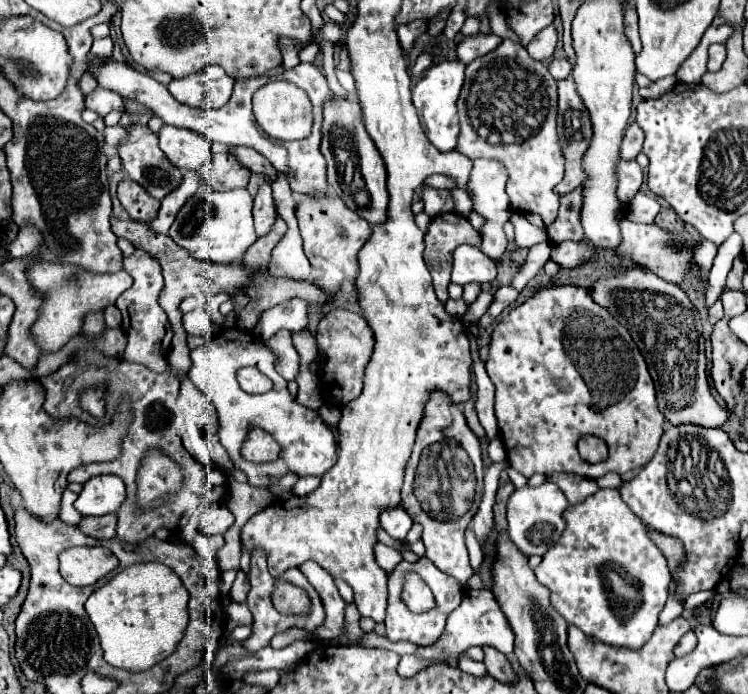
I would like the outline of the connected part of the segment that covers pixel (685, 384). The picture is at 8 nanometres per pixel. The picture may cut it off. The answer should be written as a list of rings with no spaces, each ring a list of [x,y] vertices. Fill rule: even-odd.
[[[631,270],[617,278],[599,280],[591,288],[595,302],[605,306],[623,324],[639,346],[657,390],[657,406],[671,424],[721,428],[731,412],[723,410],[709,392],[705,374],[705,340],[701,318],[687,294],[653,272]]]

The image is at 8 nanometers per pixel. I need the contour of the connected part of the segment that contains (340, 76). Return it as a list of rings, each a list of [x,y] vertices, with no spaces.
[[[335,68],[338,82],[348,91],[349,98],[356,98],[355,81],[349,72],[341,71]]]

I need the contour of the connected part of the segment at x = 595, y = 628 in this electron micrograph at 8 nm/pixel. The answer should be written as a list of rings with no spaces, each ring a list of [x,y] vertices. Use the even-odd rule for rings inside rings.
[[[597,490],[581,504],[569,506],[567,512],[563,512],[563,520],[567,524],[563,536],[543,554],[541,564],[535,568],[537,580],[551,590],[551,606],[565,618],[567,624],[577,626],[595,640],[617,648],[639,650],[651,638],[657,626],[657,616],[669,598],[671,574],[667,560],[647,538],[641,518],[623,504],[619,490]]]

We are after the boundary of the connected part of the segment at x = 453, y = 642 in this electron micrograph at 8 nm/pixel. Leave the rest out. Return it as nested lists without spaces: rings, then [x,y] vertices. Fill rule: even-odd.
[[[465,590],[465,598],[459,604],[459,608],[455,608],[449,618],[447,618],[447,630],[443,632],[443,636],[439,638],[437,644],[433,646],[425,646],[419,650],[419,658],[447,658],[451,666],[457,666],[455,656],[471,646],[493,646],[503,654],[511,654],[513,652],[513,632],[509,628],[507,622],[493,622],[489,626],[489,620],[505,620],[505,614],[501,612],[495,596],[489,590]]]

